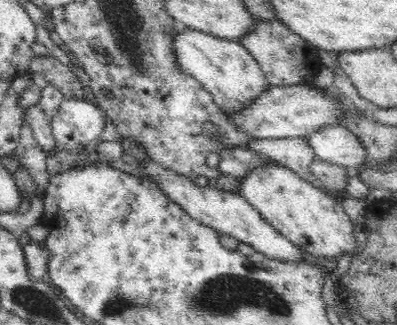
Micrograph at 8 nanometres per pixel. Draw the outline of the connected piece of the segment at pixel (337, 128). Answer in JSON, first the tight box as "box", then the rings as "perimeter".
{"box":[306,124,369,168],"perimeter":[[[341,124],[327,125],[308,134],[306,139],[317,159],[341,165],[343,168],[365,168],[369,162],[366,148],[359,137]]]}

